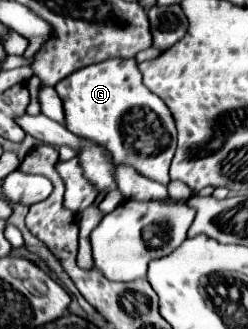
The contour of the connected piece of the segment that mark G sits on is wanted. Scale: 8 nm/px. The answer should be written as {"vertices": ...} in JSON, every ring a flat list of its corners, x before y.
{"vertices":[[107,59,83,67,55,85,65,109,65,125,71,133,103,145,117,165,133,167,137,173,161,185,169,183,169,163,177,145,177,131,165,103,143,83,135,59]]}

